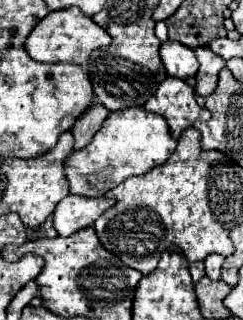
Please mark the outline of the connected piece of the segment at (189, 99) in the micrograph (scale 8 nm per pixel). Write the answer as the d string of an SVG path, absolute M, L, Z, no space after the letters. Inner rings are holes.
M167 76L159 84L155 94L145 102L145 108L167 120L171 136L175 140L195 120L211 118L211 112L197 104L193 88L187 86L181 78L173 78L173 76Z

